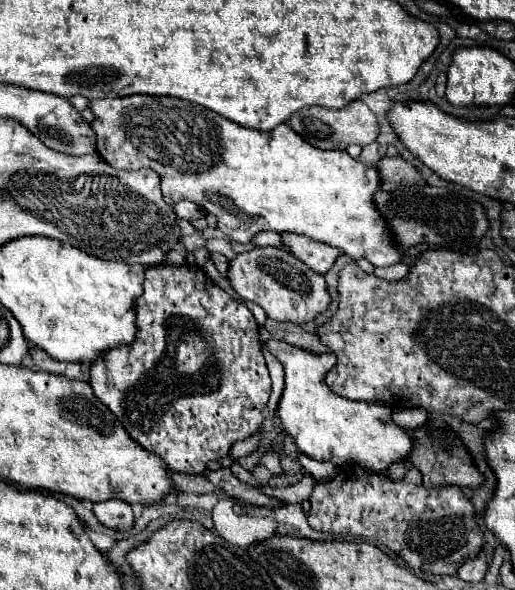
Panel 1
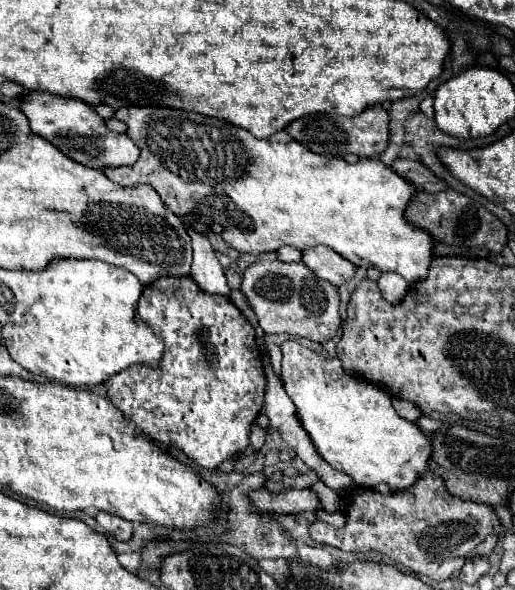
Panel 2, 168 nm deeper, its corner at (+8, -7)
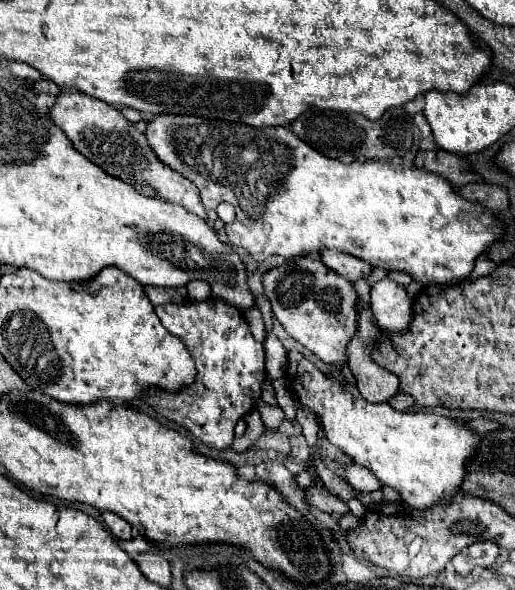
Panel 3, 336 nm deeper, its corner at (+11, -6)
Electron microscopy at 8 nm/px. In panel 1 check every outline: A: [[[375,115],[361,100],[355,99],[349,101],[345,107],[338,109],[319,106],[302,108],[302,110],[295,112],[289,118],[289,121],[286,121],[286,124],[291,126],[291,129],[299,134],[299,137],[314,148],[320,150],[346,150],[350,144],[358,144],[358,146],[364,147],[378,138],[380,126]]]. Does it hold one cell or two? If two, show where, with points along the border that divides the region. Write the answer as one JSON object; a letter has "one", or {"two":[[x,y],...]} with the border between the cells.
{"A":"one"}

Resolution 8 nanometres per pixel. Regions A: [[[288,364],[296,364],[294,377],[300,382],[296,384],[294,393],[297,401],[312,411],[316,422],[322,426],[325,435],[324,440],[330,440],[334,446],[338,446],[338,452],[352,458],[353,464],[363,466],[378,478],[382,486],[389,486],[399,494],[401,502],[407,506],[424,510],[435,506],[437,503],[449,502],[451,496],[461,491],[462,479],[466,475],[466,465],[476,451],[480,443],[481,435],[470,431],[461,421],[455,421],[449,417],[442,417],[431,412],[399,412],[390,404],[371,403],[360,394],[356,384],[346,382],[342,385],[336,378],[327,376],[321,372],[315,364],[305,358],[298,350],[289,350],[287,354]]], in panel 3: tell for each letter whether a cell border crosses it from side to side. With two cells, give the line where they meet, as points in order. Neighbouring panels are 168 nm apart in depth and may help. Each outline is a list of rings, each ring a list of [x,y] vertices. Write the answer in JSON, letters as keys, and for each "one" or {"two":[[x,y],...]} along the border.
{"A":"one"}

